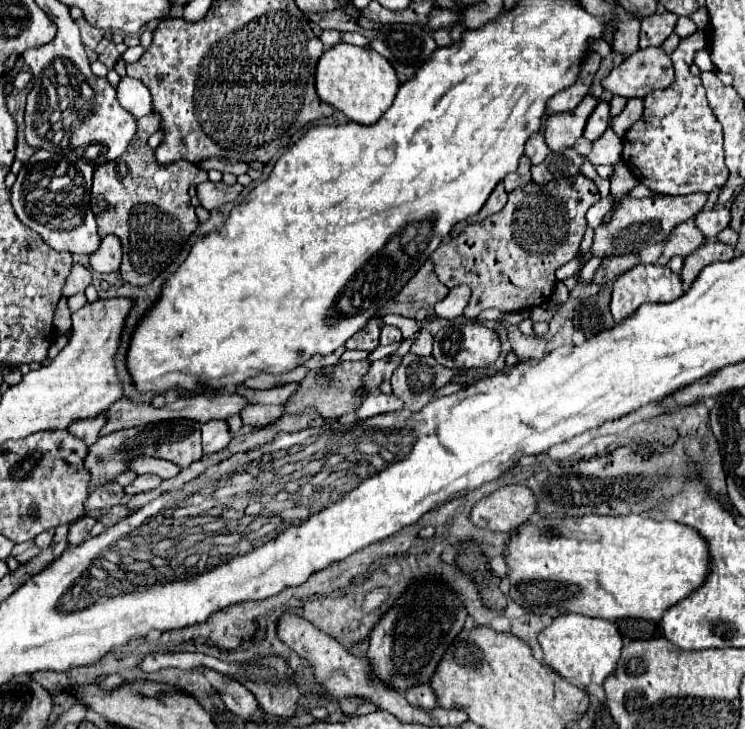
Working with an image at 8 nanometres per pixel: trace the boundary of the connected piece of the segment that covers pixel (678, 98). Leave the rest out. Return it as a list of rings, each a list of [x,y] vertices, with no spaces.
[[[697,31],[693,37],[679,43],[671,53],[675,81],[667,89],[653,91],[645,97],[643,119],[639,119],[623,137],[623,163],[653,191],[667,195],[711,193],[721,189],[729,177],[721,145],[721,123],[713,117],[713,111],[705,101],[701,79],[689,71],[695,53],[705,45],[703,31]]]

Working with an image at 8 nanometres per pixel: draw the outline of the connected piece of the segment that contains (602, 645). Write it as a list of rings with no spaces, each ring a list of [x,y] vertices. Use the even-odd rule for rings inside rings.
[[[561,615],[539,633],[539,645],[543,649],[543,661],[555,673],[575,685],[587,687],[589,683],[603,685],[603,681],[617,669],[623,641],[611,621],[589,619],[585,615]]]

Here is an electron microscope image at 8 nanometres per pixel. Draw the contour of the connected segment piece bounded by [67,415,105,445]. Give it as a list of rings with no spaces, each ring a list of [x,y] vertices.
[[[97,415],[97,417],[93,417],[93,419],[75,421],[67,431],[69,431],[73,437],[83,439],[85,445],[93,445],[93,441],[99,439],[101,425],[105,425],[105,417],[103,417],[103,415]]]

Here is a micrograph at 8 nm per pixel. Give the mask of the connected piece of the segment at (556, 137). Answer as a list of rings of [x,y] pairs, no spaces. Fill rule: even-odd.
[[[587,95],[585,101],[581,101],[581,105],[577,109],[549,117],[547,127],[545,127],[545,141],[547,141],[549,149],[557,151],[557,149],[573,147],[575,141],[583,135],[587,117],[591,115],[591,111],[595,109],[597,103],[599,103],[599,99],[595,99],[593,95]]]

